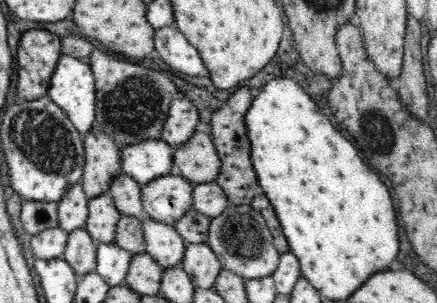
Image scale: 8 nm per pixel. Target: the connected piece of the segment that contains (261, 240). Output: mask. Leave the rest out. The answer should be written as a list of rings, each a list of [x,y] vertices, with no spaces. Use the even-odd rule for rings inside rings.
[[[229,204],[220,215],[210,218],[207,244],[213,249],[223,269],[234,272],[244,280],[270,277],[280,263],[280,252],[274,245],[266,220],[251,204]]]

